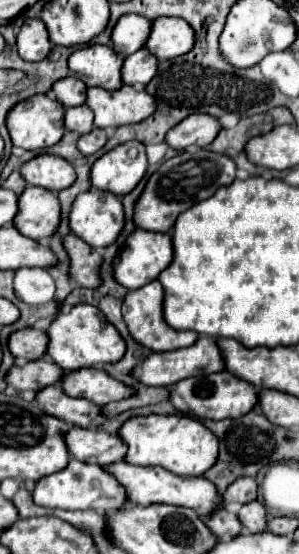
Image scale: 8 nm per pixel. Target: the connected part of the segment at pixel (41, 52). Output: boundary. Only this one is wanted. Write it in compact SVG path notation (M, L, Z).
M28 18L24 22L16 38L16 48L20 58L26 62L40 62L50 54L52 44L48 38L48 30L40 18Z

